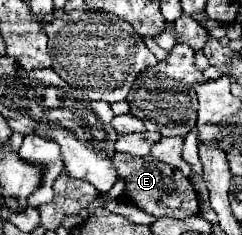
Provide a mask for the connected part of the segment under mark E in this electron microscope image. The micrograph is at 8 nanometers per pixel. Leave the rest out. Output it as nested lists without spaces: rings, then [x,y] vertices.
[[[115,152],[113,166],[119,178],[125,180],[123,198],[135,202],[147,214],[153,214],[155,218],[161,218],[161,216],[187,218],[187,216],[199,214],[197,192],[193,190],[189,178],[181,174],[181,170],[171,168],[169,164],[163,164],[153,156],[129,156],[125,152]]]

